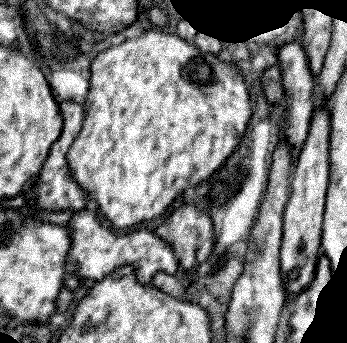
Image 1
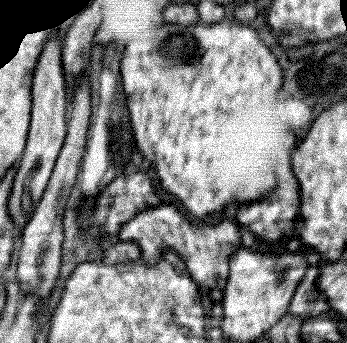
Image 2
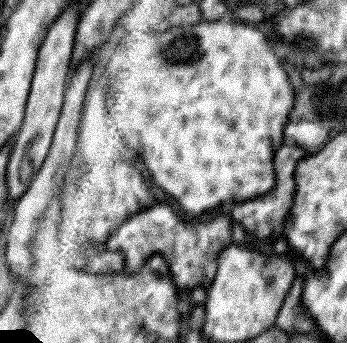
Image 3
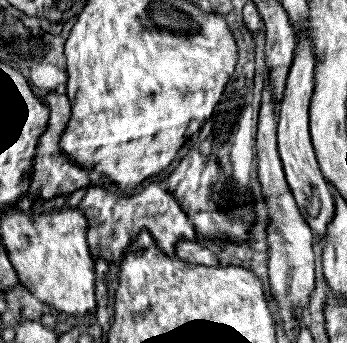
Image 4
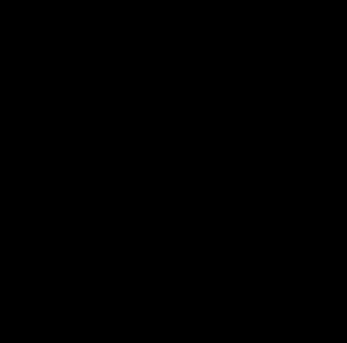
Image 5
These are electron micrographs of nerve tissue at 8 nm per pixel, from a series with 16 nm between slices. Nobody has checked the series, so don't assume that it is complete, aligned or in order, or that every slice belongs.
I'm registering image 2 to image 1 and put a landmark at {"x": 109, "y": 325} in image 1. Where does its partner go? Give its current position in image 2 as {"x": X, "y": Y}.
{"x": 167, "y": 320}

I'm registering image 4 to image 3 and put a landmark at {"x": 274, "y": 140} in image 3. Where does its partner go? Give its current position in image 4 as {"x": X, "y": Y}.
{"x": 74, "y": 91}

